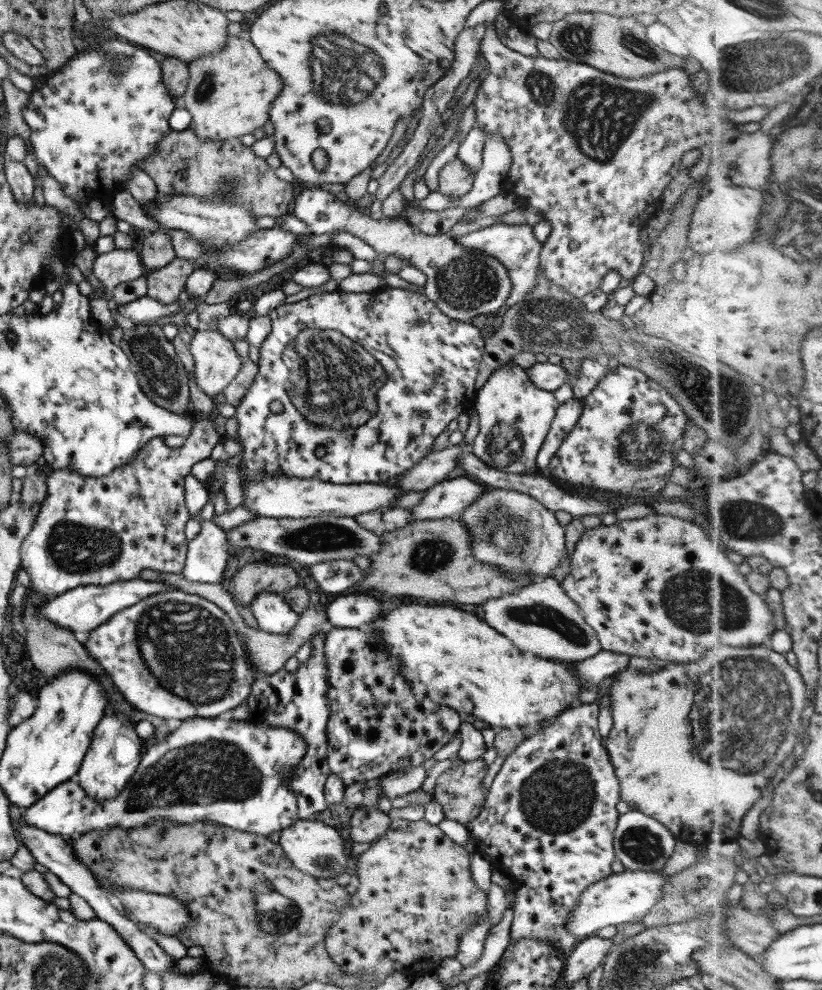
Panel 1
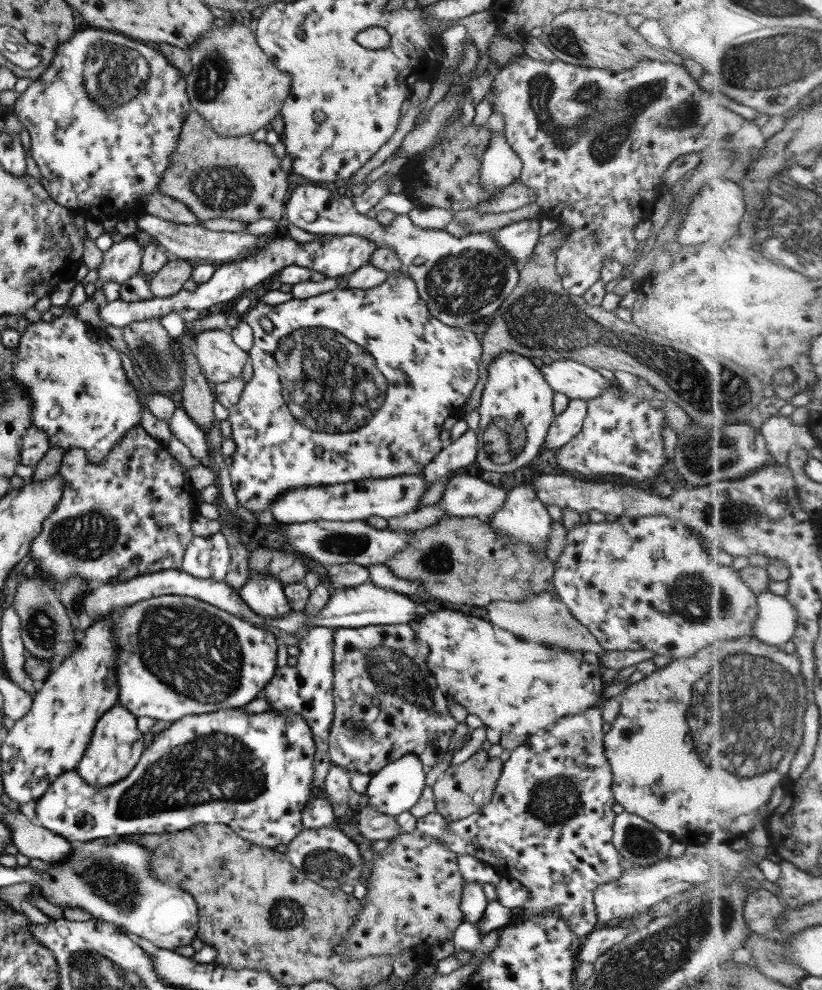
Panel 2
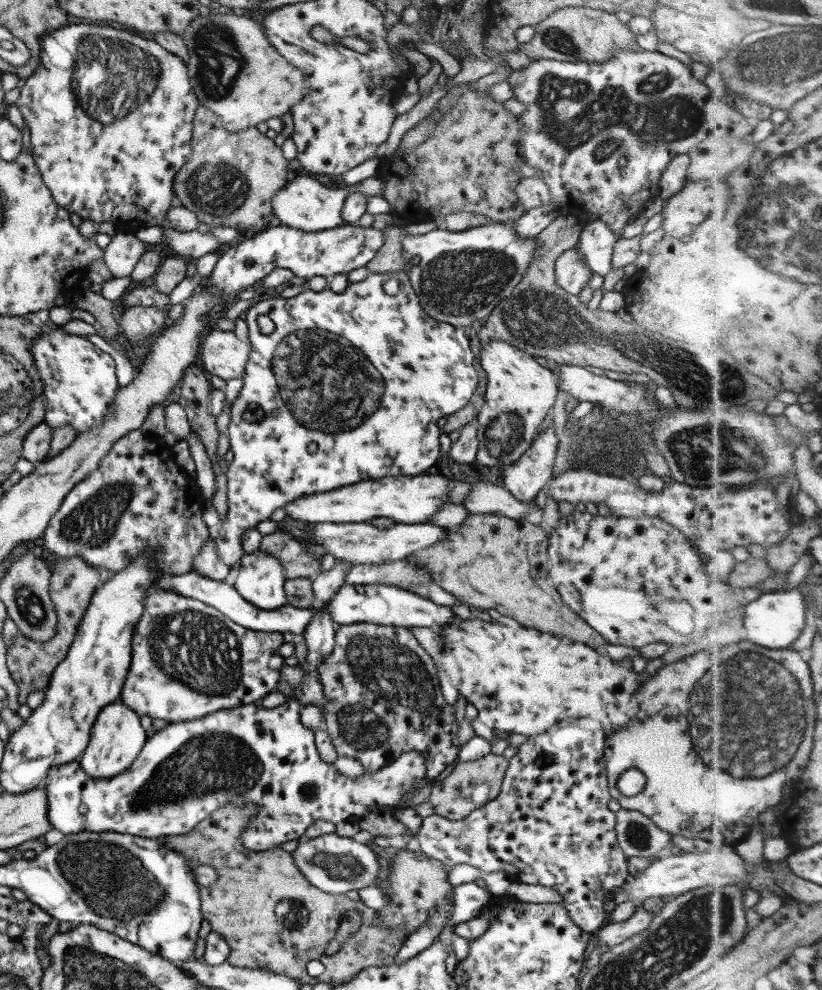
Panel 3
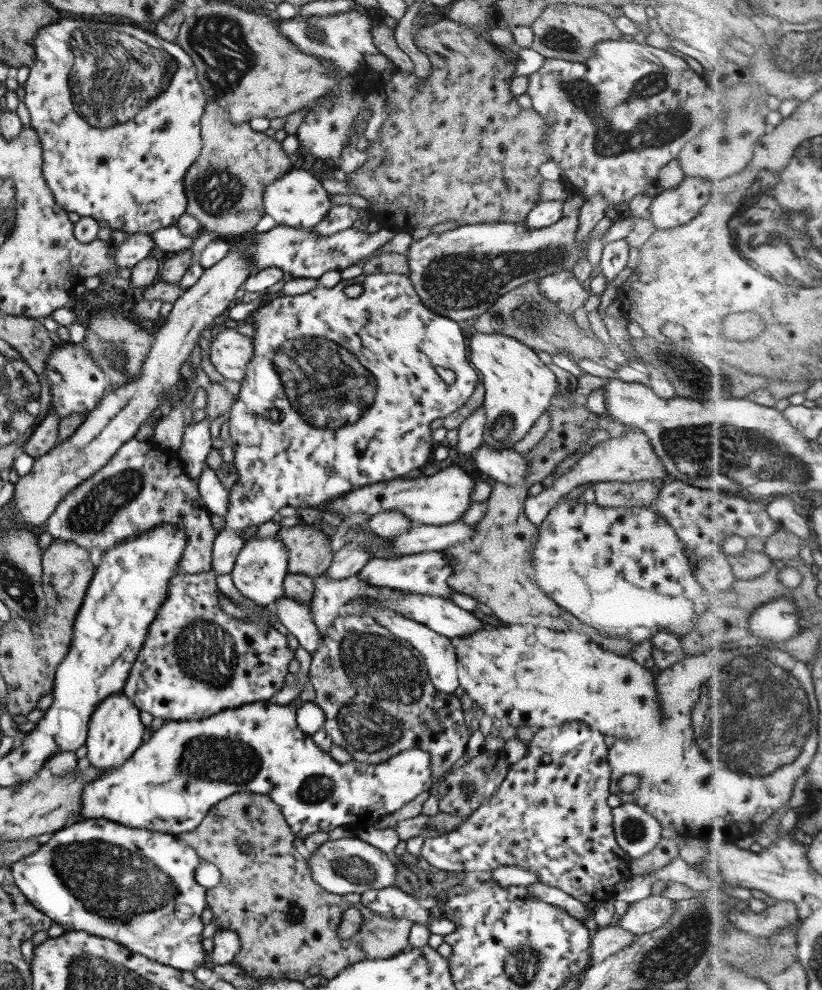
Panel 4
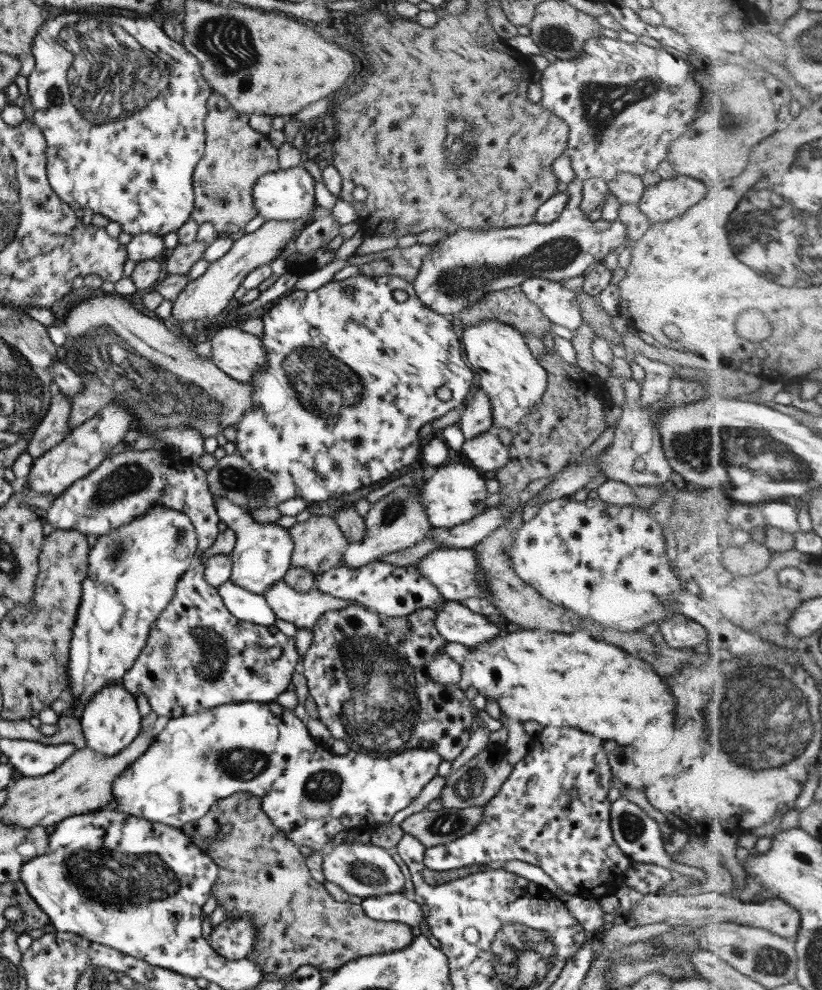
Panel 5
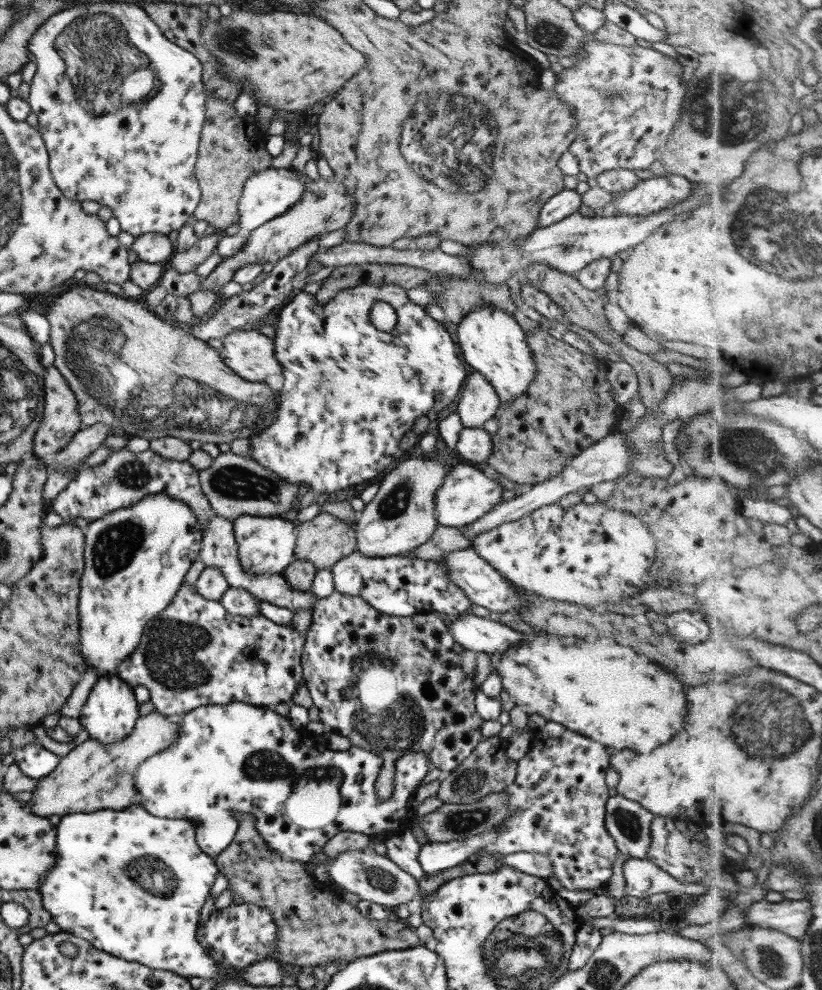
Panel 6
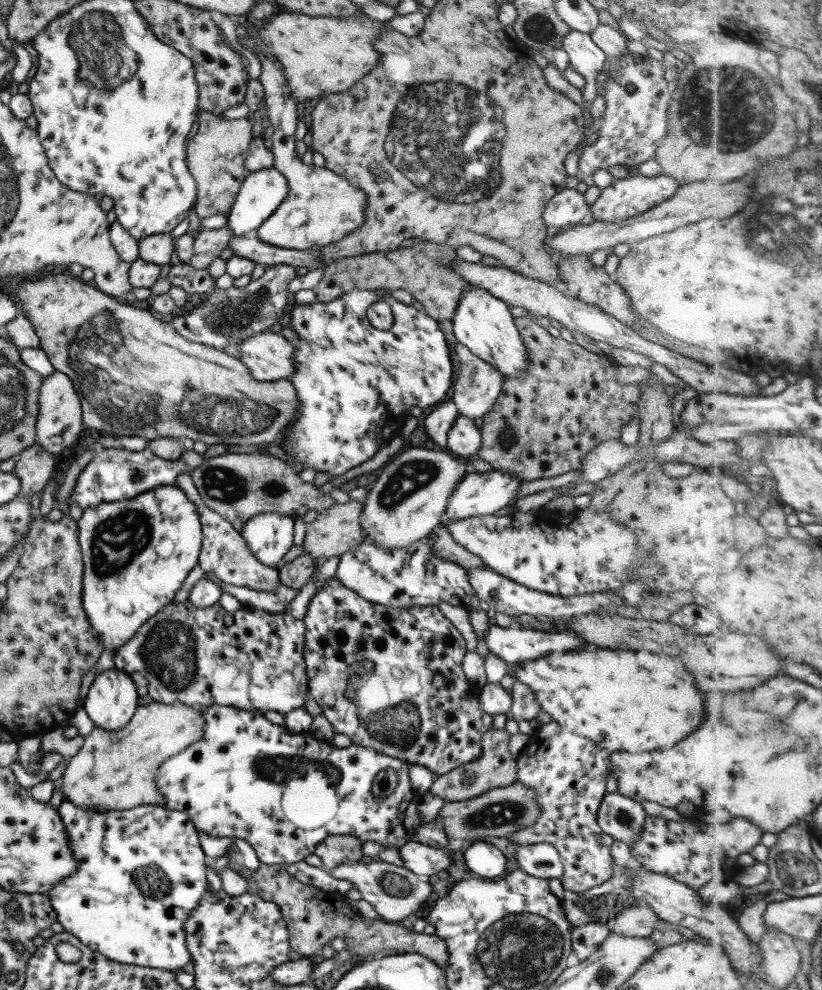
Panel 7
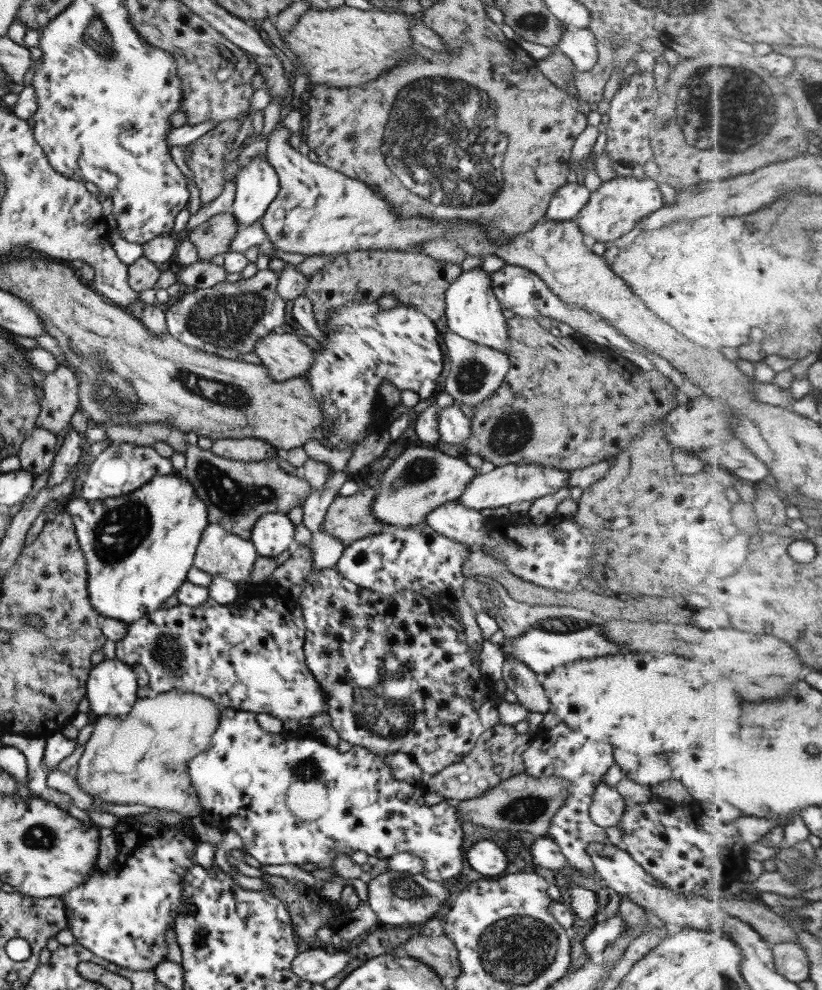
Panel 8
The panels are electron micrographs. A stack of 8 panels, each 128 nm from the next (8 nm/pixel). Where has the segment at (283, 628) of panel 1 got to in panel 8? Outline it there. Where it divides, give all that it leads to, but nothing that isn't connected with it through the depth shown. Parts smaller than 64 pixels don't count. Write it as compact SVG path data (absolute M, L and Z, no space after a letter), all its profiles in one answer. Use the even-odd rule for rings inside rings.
M269 512L257 518L251 528L249 541L256 556L276 557L293 545L294 526L286 514Z

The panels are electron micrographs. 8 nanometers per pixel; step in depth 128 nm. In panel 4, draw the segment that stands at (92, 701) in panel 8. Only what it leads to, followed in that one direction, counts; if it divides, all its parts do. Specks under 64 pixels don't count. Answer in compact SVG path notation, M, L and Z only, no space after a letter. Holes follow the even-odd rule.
M121 692L100 700L89 717L83 759L104 772L121 766L135 750L138 750L148 735L148 728L139 721L139 712L140 710L133 706L133 702Z

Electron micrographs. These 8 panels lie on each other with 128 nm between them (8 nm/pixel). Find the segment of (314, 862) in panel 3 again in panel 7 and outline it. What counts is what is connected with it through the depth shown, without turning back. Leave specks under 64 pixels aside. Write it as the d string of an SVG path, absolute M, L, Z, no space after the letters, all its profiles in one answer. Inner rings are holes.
M361 860L349 861L331 868L327 873L333 878L351 882L351 886L361 895L361 900L368 902L381 920L391 923L399 922L408 914L415 913L431 892L429 882L423 877L417 876L405 867L381 860L372 860L369 863Z

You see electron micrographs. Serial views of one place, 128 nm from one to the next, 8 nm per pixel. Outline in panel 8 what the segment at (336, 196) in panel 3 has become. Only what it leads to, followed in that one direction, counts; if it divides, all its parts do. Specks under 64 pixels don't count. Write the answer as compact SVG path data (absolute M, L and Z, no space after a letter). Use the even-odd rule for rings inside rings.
M253 158L241 166L233 177L234 198L228 212L239 228L261 218L267 206L279 192L279 181L266 160Z

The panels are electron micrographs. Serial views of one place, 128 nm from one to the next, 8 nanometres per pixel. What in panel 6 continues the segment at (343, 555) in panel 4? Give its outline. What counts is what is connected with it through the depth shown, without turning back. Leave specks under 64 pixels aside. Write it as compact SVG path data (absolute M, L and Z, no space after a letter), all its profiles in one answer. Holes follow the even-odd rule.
M408 454L383 476L373 500L357 513L355 551L369 558L397 556L417 548L432 536L438 526L433 512L433 496L451 468L440 461Z

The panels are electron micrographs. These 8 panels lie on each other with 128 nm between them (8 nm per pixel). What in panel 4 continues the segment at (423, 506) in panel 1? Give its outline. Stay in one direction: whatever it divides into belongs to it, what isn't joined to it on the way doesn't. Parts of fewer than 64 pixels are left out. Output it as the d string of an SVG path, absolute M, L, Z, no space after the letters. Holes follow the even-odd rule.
M628 426L629 430L617 438L609 438L597 443L588 453L581 455L564 474L555 479L551 488L544 488L537 496L527 495L523 502L523 512L527 521L533 525L539 525L547 516L547 512L555 507L563 498L578 485L585 483L605 483L605 482L649 482L660 483L661 478L667 474L664 466L657 459L657 455L651 448L647 436L633 426Z

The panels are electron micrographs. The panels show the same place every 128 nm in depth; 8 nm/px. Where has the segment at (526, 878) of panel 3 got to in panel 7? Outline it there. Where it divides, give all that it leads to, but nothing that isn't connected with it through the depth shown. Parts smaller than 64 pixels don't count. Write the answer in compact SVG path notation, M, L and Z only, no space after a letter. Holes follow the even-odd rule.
M549 721L549 723L539 725L529 735L529 740L519 752L515 765L516 780L521 782L525 788L531 788L535 792L535 802L539 804L541 813L531 825L506 836L511 840L511 844L515 844L516 847L539 844L539 842L551 844L562 858L561 882L565 892L569 895L582 893L605 882L615 870L615 865L609 856L609 847L613 839L599 828L595 816L597 816L601 798L605 794L607 772L611 770L610 752L587 741L587 738L565 730L557 722ZM452 839L445 847L431 847L419 842L409 841L399 847L399 857L405 869L424 879L447 869L452 863L453 852L463 848L461 839Z

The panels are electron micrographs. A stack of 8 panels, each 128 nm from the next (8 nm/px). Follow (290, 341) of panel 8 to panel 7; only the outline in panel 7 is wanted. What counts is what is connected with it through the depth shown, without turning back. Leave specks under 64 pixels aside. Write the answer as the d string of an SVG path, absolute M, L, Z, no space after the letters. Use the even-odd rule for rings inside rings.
M269 330L258 331L244 338L236 348L239 350L237 354L239 362L243 362L243 366L251 372L253 378L261 382L287 379L293 373L293 352L295 350L286 339L277 333L272 333Z

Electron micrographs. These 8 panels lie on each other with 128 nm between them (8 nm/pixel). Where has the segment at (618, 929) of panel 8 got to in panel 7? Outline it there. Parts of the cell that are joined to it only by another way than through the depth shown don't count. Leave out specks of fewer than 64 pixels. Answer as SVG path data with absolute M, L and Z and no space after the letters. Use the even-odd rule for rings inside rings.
M587 923L570 929L570 948L579 963L590 957L605 940L609 930L603 923Z

